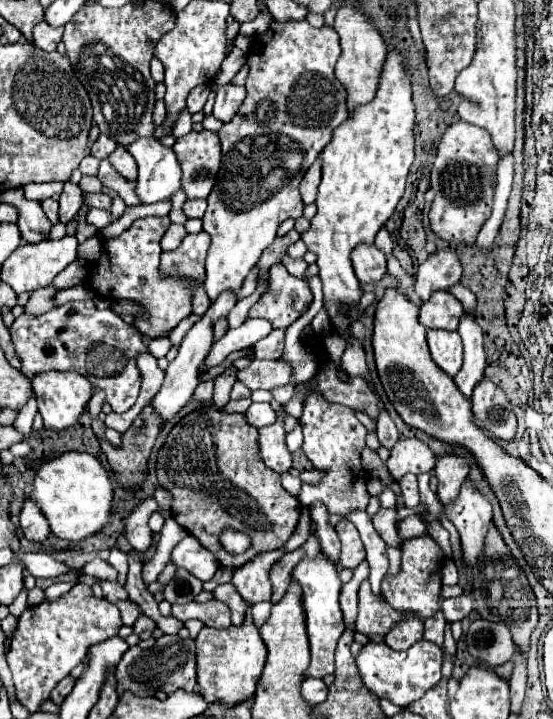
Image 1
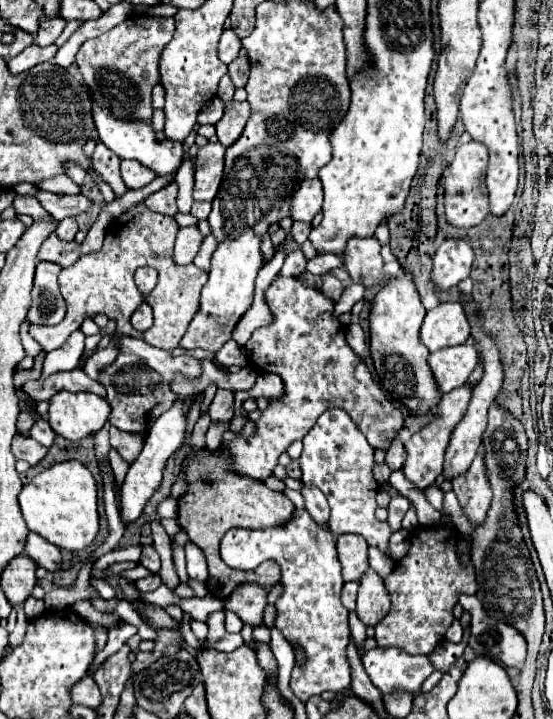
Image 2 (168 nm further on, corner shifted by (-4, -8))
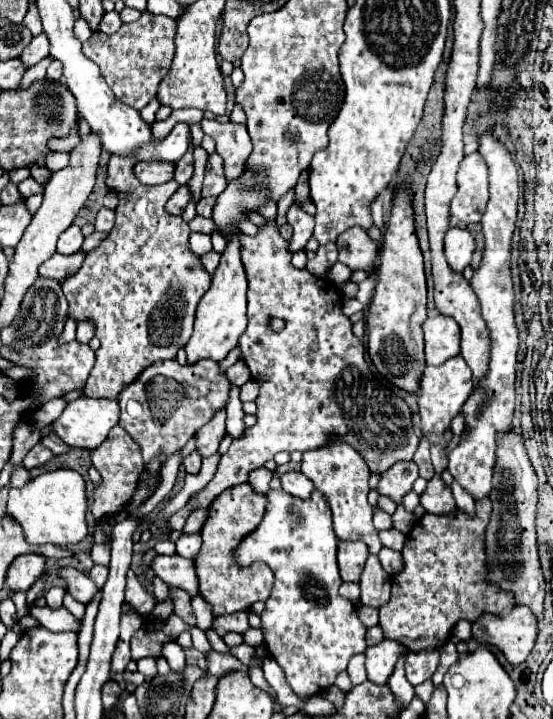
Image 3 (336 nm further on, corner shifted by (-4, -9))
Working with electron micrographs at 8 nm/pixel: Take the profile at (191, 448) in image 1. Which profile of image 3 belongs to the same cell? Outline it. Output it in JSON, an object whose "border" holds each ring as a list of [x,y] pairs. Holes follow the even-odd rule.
{"border":[[[241,483],[223,491],[209,505],[209,515],[201,527],[203,547],[195,557],[195,569],[199,577],[199,595],[207,603],[211,603],[213,615],[217,617],[249,609],[255,601],[267,601],[267,597],[273,591],[275,575],[267,565],[257,563],[253,567],[237,567],[229,559],[229,553],[235,549],[239,539],[257,529],[257,525],[263,521],[265,509],[267,497],[263,493],[253,491],[249,483]]]}

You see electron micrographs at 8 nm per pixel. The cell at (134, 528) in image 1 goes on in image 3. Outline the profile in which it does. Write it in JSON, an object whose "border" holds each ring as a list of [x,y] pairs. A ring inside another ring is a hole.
{"border":[[[157,555],[151,561],[151,569],[167,585],[187,589],[187,593],[191,597],[197,595],[199,583],[197,583],[197,575],[195,575],[195,565],[189,559],[183,559],[179,555],[173,555],[173,557],[169,557],[169,555]]]}

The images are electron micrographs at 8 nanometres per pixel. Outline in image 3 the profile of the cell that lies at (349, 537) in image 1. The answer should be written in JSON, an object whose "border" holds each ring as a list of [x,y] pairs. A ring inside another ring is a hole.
{"border":[[[339,541],[337,559],[339,559],[341,579],[357,583],[363,573],[363,565],[367,557],[369,557],[369,549],[363,541]]]}

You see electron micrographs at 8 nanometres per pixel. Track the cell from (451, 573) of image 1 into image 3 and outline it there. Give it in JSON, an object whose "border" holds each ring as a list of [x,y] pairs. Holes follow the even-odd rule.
{"border":[[[515,607],[507,615],[483,613],[471,631],[475,641],[497,647],[511,665],[521,665],[537,639],[537,619],[527,607]]]}

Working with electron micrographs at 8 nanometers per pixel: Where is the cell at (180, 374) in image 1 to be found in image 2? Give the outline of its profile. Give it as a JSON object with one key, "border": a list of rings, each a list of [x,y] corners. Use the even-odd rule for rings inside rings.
{"border":[[[177,400],[173,404],[173,408],[167,410],[165,414],[161,414],[155,420],[155,424],[151,426],[149,436],[145,438],[145,446],[143,446],[139,458],[129,466],[129,472],[127,472],[125,482],[123,482],[123,488],[121,488],[121,520],[125,524],[125,528],[129,524],[133,524],[135,520],[141,518],[145,504],[159,490],[161,480],[163,480],[165,464],[167,464],[169,456],[181,446],[183,434],[185,434],[185,426],[187,426],[187,416],[183,414],[183,402],[181,400]]]}

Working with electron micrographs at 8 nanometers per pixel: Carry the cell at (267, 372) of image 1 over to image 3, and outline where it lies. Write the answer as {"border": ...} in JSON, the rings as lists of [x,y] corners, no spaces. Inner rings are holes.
{"border":[[[115,425],[115,429],[111,429],[109,437],[93,451],[93,465],[101,473],[103,485],[95,489],[91,513],[95,519],[111,517],[117,513],[117,509],[121,509],[131,499],[131,491],[135,491],[137,479],[145,465],[143,457],[139,453],[139,447],[135,445],[135,441],[131,441],[131,437],[123,437],[123,429],[119,425]]]}

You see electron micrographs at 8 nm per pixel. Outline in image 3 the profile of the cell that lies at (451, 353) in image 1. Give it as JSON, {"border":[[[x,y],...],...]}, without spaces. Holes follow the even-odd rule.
{"border":[[[461,355],[447,359],[439,367],[425,367],[425,371],[423,371],[421,387],[419,387],[419,393],[417,393],[419,415],[421,415],[421,431],[431,441],[431,463],[433,463],[437,473],[441,473],[447,467],[447,455],[445,455],[447,441],[443,437],[443,431],[451,425],[451,419],[459,413],[463,403],[469,399],[471,391],[473,391],[471,369]]]}

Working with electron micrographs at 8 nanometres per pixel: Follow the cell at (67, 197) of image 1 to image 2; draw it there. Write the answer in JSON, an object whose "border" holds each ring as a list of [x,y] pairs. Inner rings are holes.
{"border":[[[67,218],[67,220],[61,220],[61,222],[59,222],[57,236],[59,236],[59,240],[71,242],[71,240],[75,240],[77,230],[79,230],[79,228],[77,228],[77,220],[75,220],[75,218]]]}

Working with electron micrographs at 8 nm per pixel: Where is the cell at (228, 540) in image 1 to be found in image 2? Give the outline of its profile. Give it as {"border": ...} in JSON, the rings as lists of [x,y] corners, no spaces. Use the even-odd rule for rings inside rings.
{"border":[[[295,508],[291,520],[281,526],[271,526],[265,530],[245,530],[233,528],[221,540],[221,558],[229,568],[235,570],[253,570],[265,560],[273,560],[281,568],[281,584],[283,592],[275,602],[275,628],[287,638],[291,646],[299,646],[305,652],[305,662],[295,664],[291,674],[291,690],[301,700],[307,702],[311,696],[317,696],[325,690],[341,692],[351,684],[351,668],[347,664],[347,644],[349,644],[349,624],[347,624],[347,608],[339,600],[339,592],[343,588],[341,564],[337,560],[335,536],[327,526],[319,526],[305,508]]]}

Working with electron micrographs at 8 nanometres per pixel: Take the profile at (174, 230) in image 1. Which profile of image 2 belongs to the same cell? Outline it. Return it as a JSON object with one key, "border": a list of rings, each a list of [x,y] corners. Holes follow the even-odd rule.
{"border":[[[185,226],[185,228],[181,228],[179,234],[177,234],[173,260],[177,264],[189,264],[189,262],[193,262],[193,258],[199,252],[199,244],[203,244],[203,234],[199,232],[197,226]]]}

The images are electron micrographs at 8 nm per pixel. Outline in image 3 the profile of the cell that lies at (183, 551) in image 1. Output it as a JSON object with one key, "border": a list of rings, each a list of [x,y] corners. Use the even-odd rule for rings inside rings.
{"border":[[[199,533],[181,535],[175,545],[177,545],[177,555],[193,561],[193,557],[197,557],[197,553],[201,549],[201,537],[199,537]]]}

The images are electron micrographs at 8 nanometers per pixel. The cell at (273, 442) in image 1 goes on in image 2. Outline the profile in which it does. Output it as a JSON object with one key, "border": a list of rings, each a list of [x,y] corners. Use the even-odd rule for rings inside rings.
{"border":[[[285,276],[273,278],[265,292],[265,302],[271,308],[275,322],[251,334],[245,344],[245,354],[255,372],[277,374],[283,380],[283,394],[281,398],[269,400],[269,406],[255,422],[257,430],[251,438],[225,442],[225,452],[231,458],[231,472],[265,480],[273,474],[279,454],[283,454],[295,440],[301,440],[329,408],[345,410],[365,434],[367,442],[385,452],[403,428],[403,414],[375,384],[363,358],[359,358],[345,342],[345,328],[333,318],[335,302],[301,280]],[[351,388],[353,394],[357,388],[357,398],[351,398]]]}

